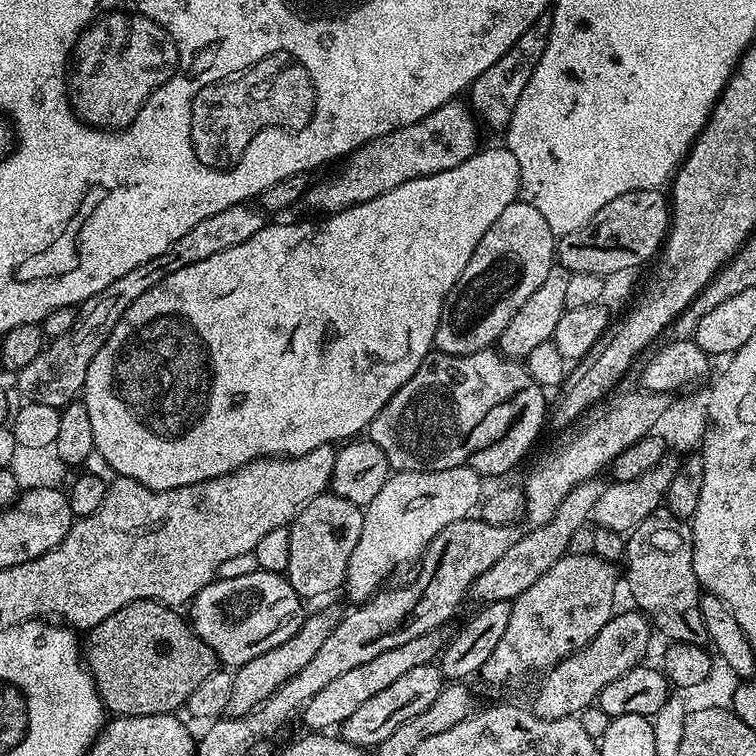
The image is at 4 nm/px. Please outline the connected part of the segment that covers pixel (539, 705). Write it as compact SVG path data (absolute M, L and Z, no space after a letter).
M639 610L632 612L617 611L594 634L589 644L580 648L574 654L567 656L562 662L543 673L540 689L536 692L536 701L530 704L531 711L542 718L566 718L567 716L579 717L583 708L588 708L597 703L600 691L614 678L622 678L626 670L637 667L643 656L649 655L649 645L654 640L654 629L647 616Z

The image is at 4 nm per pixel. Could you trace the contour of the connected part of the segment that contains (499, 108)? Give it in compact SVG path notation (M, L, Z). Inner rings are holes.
M551 15L538 17L534 26L530 26L530 30L526 30L526 34L522 34L522 38L518 38L518 42L514 42L514 46L510 46L510 50L506 50L506 54L502 54L502 58L498 58L498 62L494 62L490 70L486 70L486 74L482 74L473 82L470 104L483 127L485 124L486 127L500 133L507 129L514 114L514 106L518 106L518 98L522 98L522 90L526 90L534 70L538 70L538 62L542 62L546 42L550 42L551 25Z

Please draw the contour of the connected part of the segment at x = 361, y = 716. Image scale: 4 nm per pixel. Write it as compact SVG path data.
M435 663L406 670L402 678L394 681L394 686L386 686L386 690L374 694L374 698L362 702L362 706L358 706L358 710L354 710L354 714L350 714L350 718L346 718L346 722L340 725L339 735L346 742L359 744L365 750L371 749L390 738L390 734L394 734L394 730L398 730L402 722L410 722L410 718L422 714L422 710L434 706L434 698L438 698L438 694L445 687L445 676Z

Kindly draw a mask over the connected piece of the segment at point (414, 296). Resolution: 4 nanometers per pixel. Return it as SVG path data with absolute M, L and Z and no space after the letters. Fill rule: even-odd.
M506 146L486 148L478 150L473 156L466 158L466 162L462 162L462 166L454 166L454 170L442 170L433 176L423 176L422 178L414 178L410 182L402 182L402 186L398 186L386 194L378 194L378 198L370 198L370 202L355 204L341 212L325 215L323 218L317 219L320 220L317 224L265 223L264 228L258 230L258 234L254 234L254 238L246 238L246 242L242 242L238 246L230 246L230 250L210 254L210 258L202 258L202 262L182 266L182 270L174 270L174 274L166 274L166 278L162 278L162 282L150 286L150 290L146 290L146 294L142 294L142 298L136 299L118 318L118 322L114 326L114 330L110 330L106 342L98 350L98 354L94 354L94 362L90 362L90 370L86 370L86 382L84 383L82 399L87 412L90 413L90 426L94 430L95 455L97 457L101 456L113 468L113 473L116 476L131 476L134 482L138 482L155 492L161 492L162 490L174 490L182 486L190 486L210 478L228 476L234 470L249 464L251 460L301 456L310 450L318 450L318 446L335 445L336 440L347 442L359 437L367 429L368 423L378 414L378 410L382 410L382 406L386 406L386 402L390 402L390 398L394 398L396 391L412 377L414 370L418 370L418 366L422 366L422 362L429 352L433 351L436 327L440 321L442 306L444 300L450 294L454 282L458 282L462 270L466 270L466 262L470 262L470 254L474 254L482 234L486 234L486 230L490 230L490 226L494 226L498 214L502 214L502 210L506 210L506 206L517 203L520 194L518 158L514 158L514 154Z

